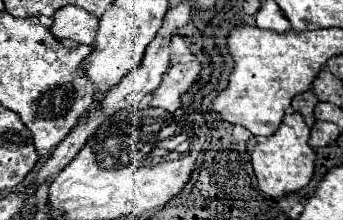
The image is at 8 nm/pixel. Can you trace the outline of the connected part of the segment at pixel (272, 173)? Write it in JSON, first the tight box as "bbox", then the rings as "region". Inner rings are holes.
{"bbox":[252,113,316,197],"region":[[[288,113],[288,115],[284,115],[278,131],[254,147],[252,167],[254,167],[254,173],[258,179],[258,187],[266,195],[282,197],[290,191],[302,189],[312,179],[316,153],[314,153],[314,149],[310,149],[308,137],[310,137],[310,129],[304,123],[304,119],[296,113]]]}

